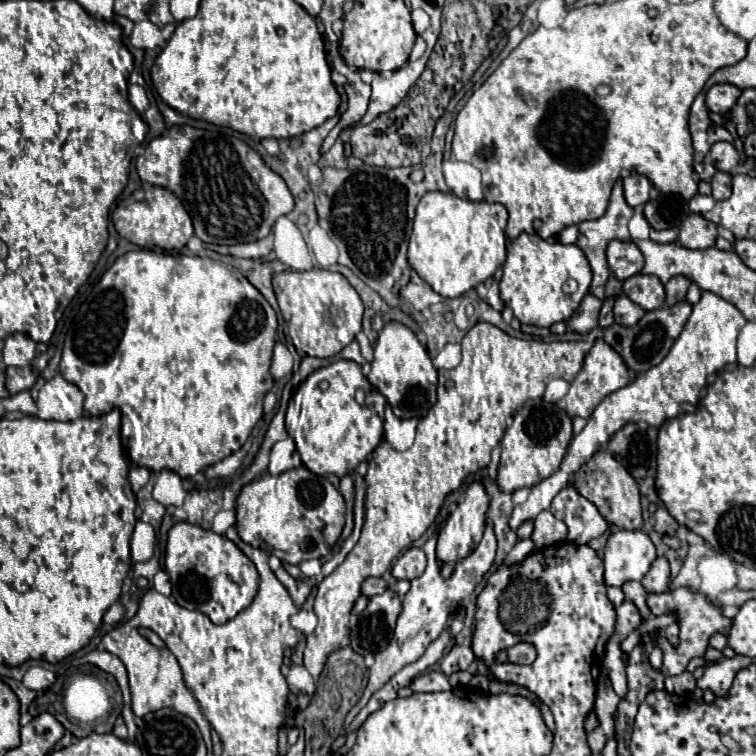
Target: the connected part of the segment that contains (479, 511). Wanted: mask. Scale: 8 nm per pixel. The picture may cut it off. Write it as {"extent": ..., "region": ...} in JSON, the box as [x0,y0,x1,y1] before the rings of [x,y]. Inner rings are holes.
{"extent":[436,482,488,562],"region":[[[478,482],[470,484],[464,502],[458,504],[456,512],[438,532],[436,556],[440,562],[458,562],[474,552],[482,540],[486,510],[488,494],[484,486]]]}

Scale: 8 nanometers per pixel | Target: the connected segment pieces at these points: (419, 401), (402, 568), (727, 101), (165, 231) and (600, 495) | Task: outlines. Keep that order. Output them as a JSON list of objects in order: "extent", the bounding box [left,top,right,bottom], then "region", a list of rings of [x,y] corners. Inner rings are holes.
[{"extent":[368,322,438,418],"region":[[[388,322],[384,326],[374,346],[374,360],[370,366],[372,366],[368,374],[370,384],[386,396],[388,404],[392,406],[392,412],[398,418],[422,418],[436,404],[438,372],[432,366],[426,348],[404,324]]]},{"extent":[392,548,426,580],"region":[[[420,548],[406,550],[392,568],[392,576],[396,580],[414,580],[426,568],[426,554]]]},{"extent":[706,84,740,114],"region":[[[714,84],[706,92],[706,106],[710,112],[726,114],[736,104],[738,96],[740,96],[740,90],[732,88],[732,84]]]},{"extent":[112,186,194,252],"region":[[[152,186],[152,188],[140,188],[128,198],[120,200],[112,212],[112,222],[122,238],[126,238],[132,244],[138,244],[142,248],[162,248],[166,252],[182,250],[190,236],[194,234],[192,220],[188,212],[184,210],[182,202],[166,188]]]},{"extent":[570,450,642,528],"region":[[[598,450],[588,462],[584,462],[572,474],[570,484],[576,488],[580,496],[590,500],[598,508],[598,512],[608,524],[614,524],[618,528],[642,528],[638,482],[608,450]]]}]

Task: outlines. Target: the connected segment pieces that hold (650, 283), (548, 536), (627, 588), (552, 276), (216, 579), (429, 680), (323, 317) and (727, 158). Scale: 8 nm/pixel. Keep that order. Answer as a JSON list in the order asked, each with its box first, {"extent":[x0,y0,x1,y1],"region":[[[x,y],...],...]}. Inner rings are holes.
[{"extent":[622,274,664,310],"region":[[[636,274],[630,276],[628,280],[624,280],[622,292],[636,302],[638,306],[642,306],[644,310],[656,310],[664,304],[664,284],[660,282],[658,276],[650,276],[650,274]]]},{"extent":[532,511,566,550],"region":[[[542,511],[536,520],[534,520],[534,532],[532,532],[532,540],[536,544],[534,550],[540,550],[548,544],[560,542],[566,538],[566,524],[562,520],[556,520],[552,513]]]},{"extent":[622,580,650,620],"region":[[[630,580],[630,582],[626,582],[626,584],[622,586],[622,590],[624,590],[624,596],[636,604],[636,608],[638,608],[640,614],[642,614],[642,618],[646,620],[646,618],[650,616],[650,610],[648,610],[648,606],[646,606],[646,590],[644,590],[644,586],[642,586],[640,582]]]},{"extent":[500,234,592,326],"region":[[[520,234],[508,252],[504,262],[504,274],[500,280],[500,296],[506,306],[512,308],[514,316],[522,324],[552,326],[556,322],[568,320],[572,312],[580,306],[584,294],[592,282],[592,270],[584,252],[576,246],[566,246],[558,241],[551,244],[542,240],[538,234]],[[574,278],[578,290],[570,296],[562,294],[562,284]]]},{"extent":[164,522,258,624],"region":[[[178,522],[170,528],[164,570],[170,576],[174,602],[182,608],[206,614],[214,624],[232,620],[240,610],[252,604],[258,592],[258,572],[252,560],[226,536],[188,522]]]},{"extent":[410,670,450,692],"region":[[[438,670],[418,676],[410,684],[410,688],[412,692],[440,692],[440,690],[450,690],[450,684],[448,684],[448,676],[442,670]]]},{"extent":[272,268,362,358],"region":[[[322,268],[308,272],[288,270],[276,274],[272,284],[289,336],[301,357],[330,358],[346,348],[362,330],[362,300],[342,274]]]},{"extent":[708,142,740,172],"region":[[[716,142],[716,144],[712,144],[708,156],[710,156],[712,164],[718,170],[722,170],[722,172],[730,172],[740,162],[740,154],[738,154],[736,146],[730,144],[730,142]]]}]

